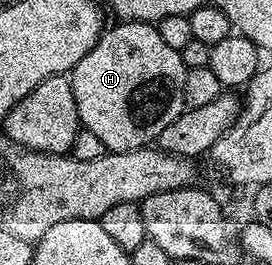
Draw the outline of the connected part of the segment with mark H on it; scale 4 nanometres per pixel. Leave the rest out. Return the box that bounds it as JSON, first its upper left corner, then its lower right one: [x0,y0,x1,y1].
[71,21,185,151]

